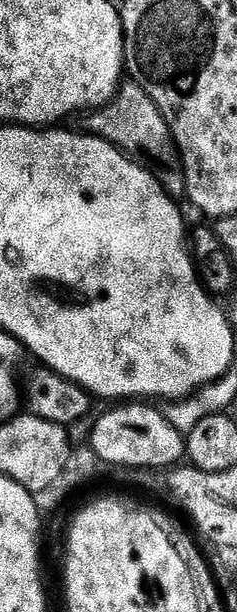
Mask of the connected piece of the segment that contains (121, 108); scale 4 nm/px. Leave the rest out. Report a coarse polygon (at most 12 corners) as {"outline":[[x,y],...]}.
{"outline":[[140,83],[84,120],[170,196],[188,193],[173,132]]}

